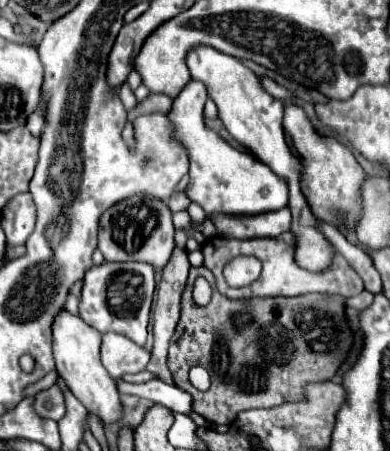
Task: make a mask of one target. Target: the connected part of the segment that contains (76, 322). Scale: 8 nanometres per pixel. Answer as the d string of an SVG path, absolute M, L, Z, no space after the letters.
M61 310L53 320L53 356L57 364L59 376L67 382L71 392L87 406L89 412L97 412L103 424L115 422L121 418L121 402L119 392L115 388L115 380L107 374L99 360L101 334L87 326L79 316Z

